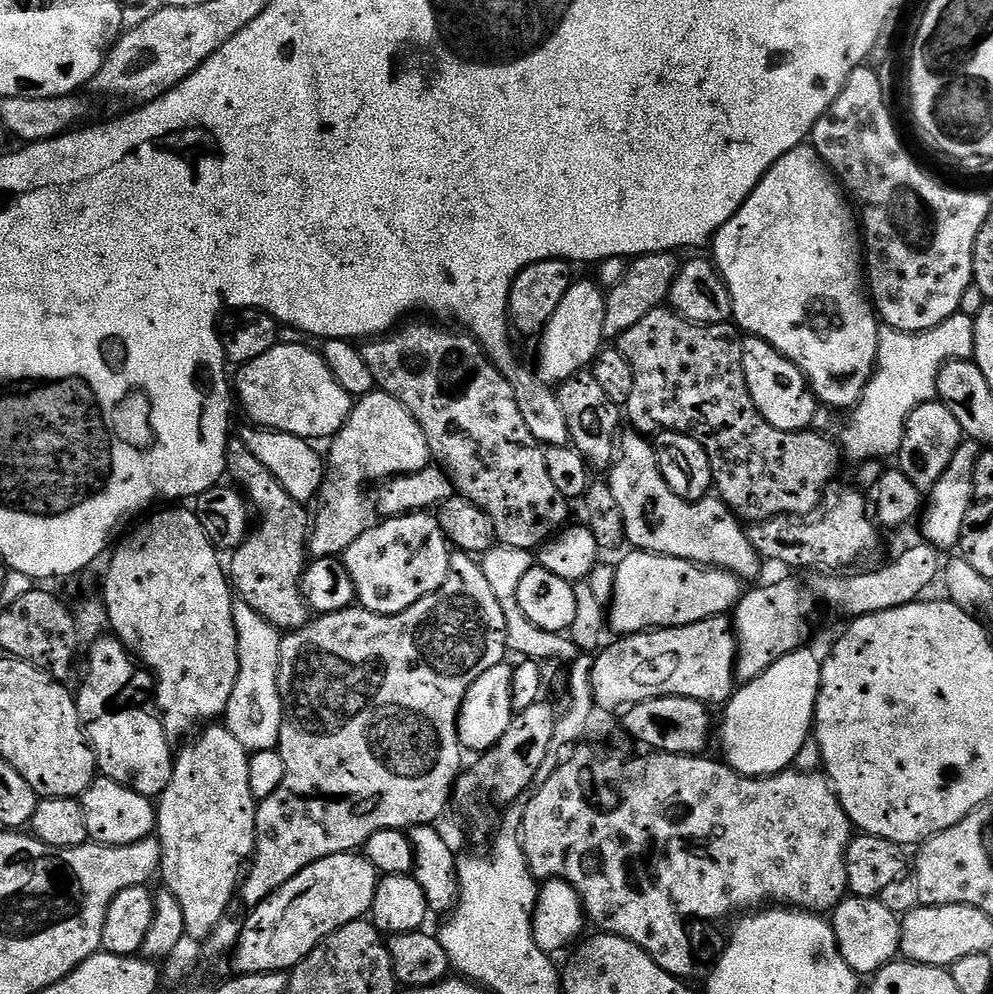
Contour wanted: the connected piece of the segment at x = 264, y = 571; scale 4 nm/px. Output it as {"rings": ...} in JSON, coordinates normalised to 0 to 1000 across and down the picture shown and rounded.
{"rings":[[[234,441],[230,444],[230,455],[226,458],[230,466],[228,475],[232,480],[233,486],[239,492],[244,493],[251,508],[256,512],[256,519],[262,524],[257,524],[256,530],[247,539],[245,546],[233,556],[234,568],[229,568],[228,574],[232,580],[232,587],[236,593],[237,599],[248,606],[248,610],[252,610],[256,614],[260,614],[260,618],[264,618],[264,622],[268,622],[268,626],[272,626],[277,632],[281,632],[283,637],[289,638],[297,636],[298,633],[306,631],[312,624],[312,613],[310,607],[306,604],[306,595],[302,593],[302,586],[306,582],[306,572],[312,563],[310,554],[310,540],[312,538],[312,515],[310,515],[303,504],[292,501],[292,497],[288,497],[288,493],[280,485],[280,481],[276,481],[276,477],[272,477],[272,473],[268,473],[268,469],[264,469],[264,465],[260,465],[260,461],[256,461],[256,457],[252,457],[252,452],[248,450],[248,445],[244,445],[241,441]]]}

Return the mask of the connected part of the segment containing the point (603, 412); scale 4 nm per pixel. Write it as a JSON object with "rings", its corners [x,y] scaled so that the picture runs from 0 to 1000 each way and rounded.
{"rings":[[[595,372],[578,376],[568,386],[563,387],[562,397],[566,416],[570,416],[575,450],[581,451],[588,459],[593,472],[615,472],[616,464],[622,455],[624,423],[626,427],[625,411],[618,404],[614,404],[614,400],[610,400],[610,395],[606,393],[606,388],[602,388]]]}

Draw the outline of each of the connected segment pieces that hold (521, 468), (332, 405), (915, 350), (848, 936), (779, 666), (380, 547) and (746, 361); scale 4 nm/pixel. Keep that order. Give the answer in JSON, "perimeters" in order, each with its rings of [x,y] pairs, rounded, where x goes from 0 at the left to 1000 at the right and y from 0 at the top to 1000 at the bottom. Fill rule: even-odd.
{"perimeters":[[[[411,326],[362,347],[365,361],[373,376],[377,376],[379,390],[400,398],[425,429],[435,462],[455,482],[455,490],[481,509],[497,525],[499,542],[509,551],[540,553],[573,526],[574,505],[558,490],[550,473],[548,451],[534,437],[534,429],[522,412],[514,384],[495,366],[487,349],[478,338],[467,332],[454,334],[454,329],[439,326]],[[415,354],[424,362],[423,371],[411,370]]],[[[278,346],[264,360],[256,360],[256,364],[241,367],[239,378],[236,378],[236,394],[242,397],[242,406],[251,419],[255,428],[275,435],[296,437],[311,445],[329,444],[338,438],[340,433],[352,421],[356,399],[344,388],[340,388],[340,380],[332,376],[332,368],[328,368],[325,357],[306,346]]],[[[964,316],[953,320],[945,328],[941,328],[936,334],[909,334],[903,330],[887,329],[886,343],[884,344],[884,356],[882,368],[878,379],[870,390],[866,403],[857,411],[854,428],[846,435],[845,446],[849,454],[854,455],[862,462],[862,465],[871,463],[889,464],[890,459],[901,460],[908,449],[908,437],[914,424],[915,416],[924,408],[940,405],[944,401],[943,385],[947,371],[957,362],[979,362],[981,358],[981,328],[982,321],[978,317]]],[[[858,901],[842,910],[836,922],[836,929],[842,941],[842,951],[848,964],[867,983],[874,984],[899,969],[907,961],[906,927],[885,903]]],[[[811,650],[792,658],[792,662],[783,662],[783,666],[779,666],[771,678],[763,678],[759,686],[744,689],[738,695],[736,704],[728,709],[729,721],[723,724],[723,744],[725,740],[725,753],[729,756],[727,765],[743,779],[781,781],[784,777],[795,776],[801,770],[804,755],[808,755],[808,751],[819,739],[828,664],[816,652]]],[[[427,513],[376,526],[344,562],[356,581],[362,611],[386,620],[407,616],[417,606],[437,598],[449,586],[455,569],[455,555],[442,522]]],[[[749,338],[747,348],[747,372],[751,376],[751,388],[755,392],[755,400],[767,421],[781,433],[808,434],[817,432],[822,426],[824,403],[818,397],[814,382],[796,360],[792,360],[775,344],[762,338]]]]}

